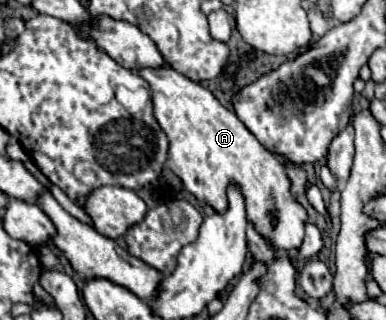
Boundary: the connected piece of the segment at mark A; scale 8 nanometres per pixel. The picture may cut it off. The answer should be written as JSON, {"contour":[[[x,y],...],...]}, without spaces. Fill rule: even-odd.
{"contour":[[[168,66],[138,70],[138,74],[152,88],[154,116],[170,140],[166,164],[184,182],[184,188],[216,212],[224,212],[228,208],[228,184],[236,184],[246,202],[248,222],[260,232],[264,242],[280,250],[300,248],[308,214],[292,196],[292,184],[284,176],[284,162],[268,152],[238,116],[224,108],[204,86]],[[272,208],[276,208],[276,224],[272,224]]]}

